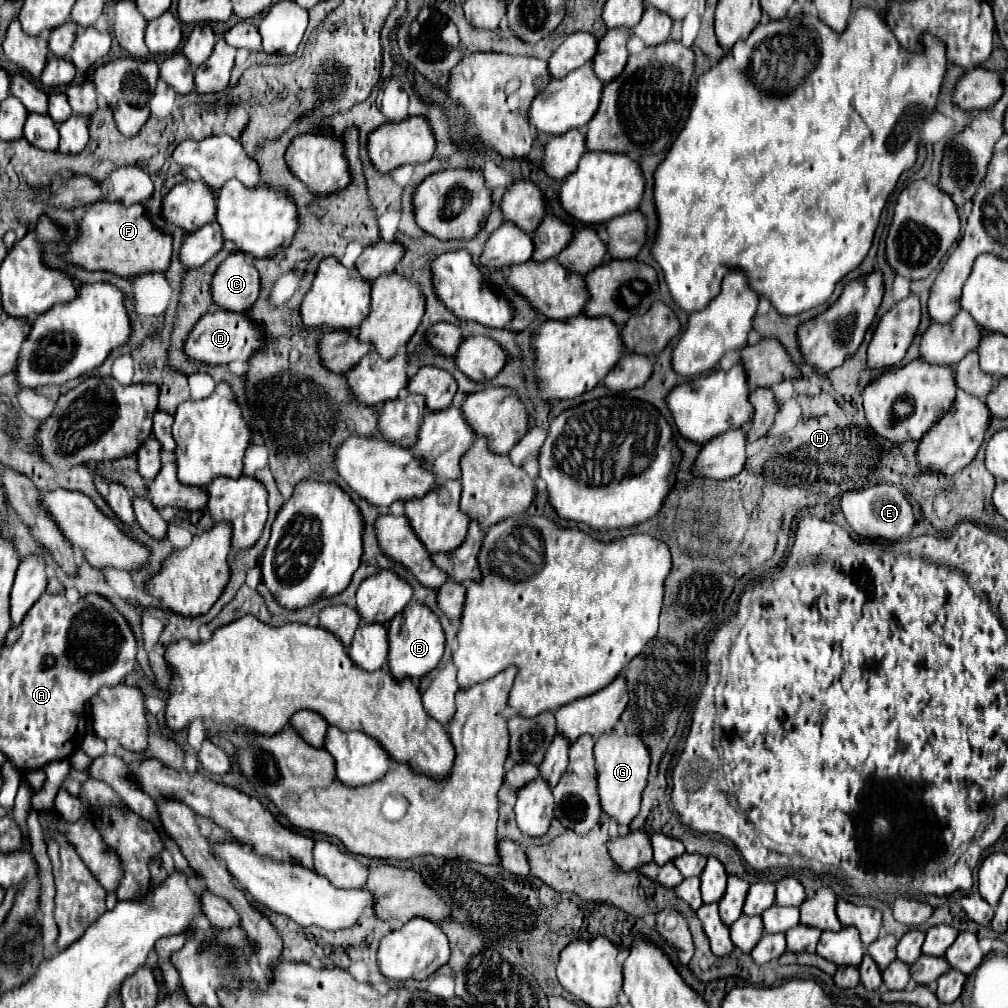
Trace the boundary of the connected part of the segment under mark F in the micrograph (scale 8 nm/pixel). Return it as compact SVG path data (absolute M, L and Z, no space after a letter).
M99 201L89 207L81 219L81 233L71 245L67 261L89 271L111 271L121 277L139 277L143 273L165 273L171 265L173 235L161 231L141 203L121 205Z

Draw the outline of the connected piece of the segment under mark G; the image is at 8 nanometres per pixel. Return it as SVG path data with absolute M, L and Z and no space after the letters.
M615 731L603 733L595 743L595 767L601 807L607 815L615 817L621 825L629 825L639 813L643 789L647 787L651 755L649 747L639 735L617 735Z

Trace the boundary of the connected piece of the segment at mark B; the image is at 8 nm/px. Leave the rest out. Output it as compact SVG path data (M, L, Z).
M411 601L397 617L393 617L393 621L389 621L387 665L397 679L403 679L403 677L419 679L427 675L429 671L437 667L437 663L443 657L443 651L445 651L445 633L443 633L439 617L431 611L429 605Z

